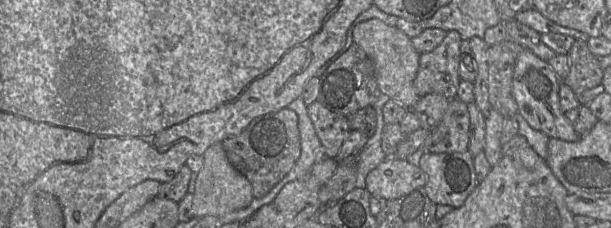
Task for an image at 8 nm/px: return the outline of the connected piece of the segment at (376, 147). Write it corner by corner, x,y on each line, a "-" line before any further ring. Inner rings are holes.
382,94
372,105
377,116
376,130
374,134
368,138
366,144
356,157
357,188
366,188
366,177
369,172
387,158
381,147
382,131
385,126
382,109
389,99
388,96

